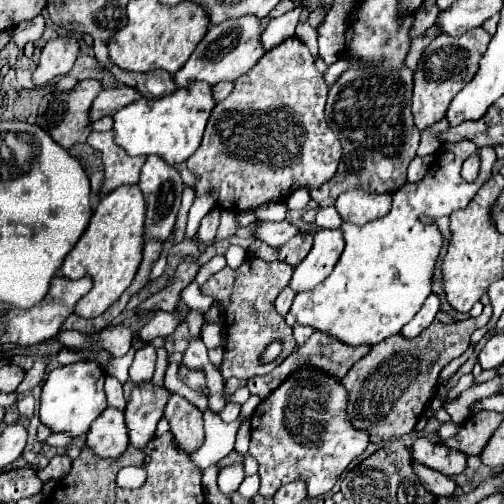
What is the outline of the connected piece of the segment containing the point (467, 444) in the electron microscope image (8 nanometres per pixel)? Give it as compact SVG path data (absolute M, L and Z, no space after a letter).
M479 412L475 416L469 416L459 428L459 432L453 438L441 440L441 444L459 450L465 456L479 454L493 436L493 432L497 430L497 426L501 424L501 420L503 420L501 412Z

